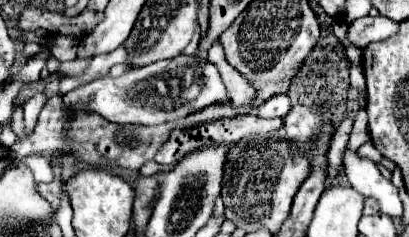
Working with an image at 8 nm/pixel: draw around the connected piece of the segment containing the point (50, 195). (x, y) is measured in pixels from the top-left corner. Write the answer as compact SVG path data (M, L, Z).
M54 164L54 174L56 174L56 180L50 184L40 184L38 190L56 210L60 206L60 166L58 164Z

